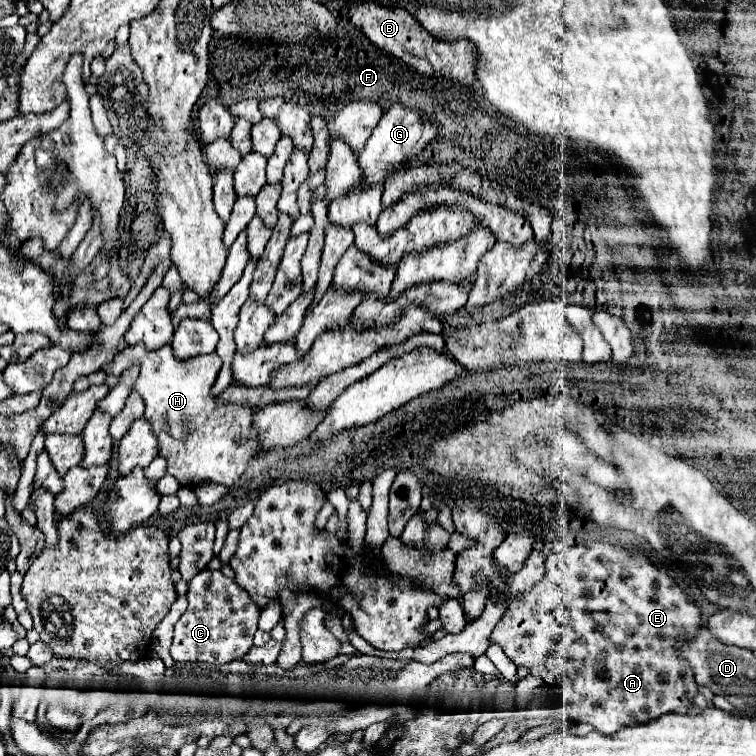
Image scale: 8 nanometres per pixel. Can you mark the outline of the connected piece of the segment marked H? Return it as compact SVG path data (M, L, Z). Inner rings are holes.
M137 344L117 352L105 372L119 376L123 368L129 368L135 362L141 364L141 374L133 390L145 400L145 420L159 438L159 454L167 456L167 474L175 476L185 488L195 488L205 482L223 484L227 488L235 486L261 448L253 428L253 408L221 404L211 396L211 388L221 368L219 356L203 354L191 360L179 360L171 346L149 352L143 344Z

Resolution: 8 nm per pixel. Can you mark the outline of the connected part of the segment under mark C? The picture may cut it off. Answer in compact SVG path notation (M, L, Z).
M207 568L191 580L187 598L189 608L175 624L171 644L171 656L175 662L209 662L221 666L241 660L251 650L261 610L233 578L223 576L221 570Z

